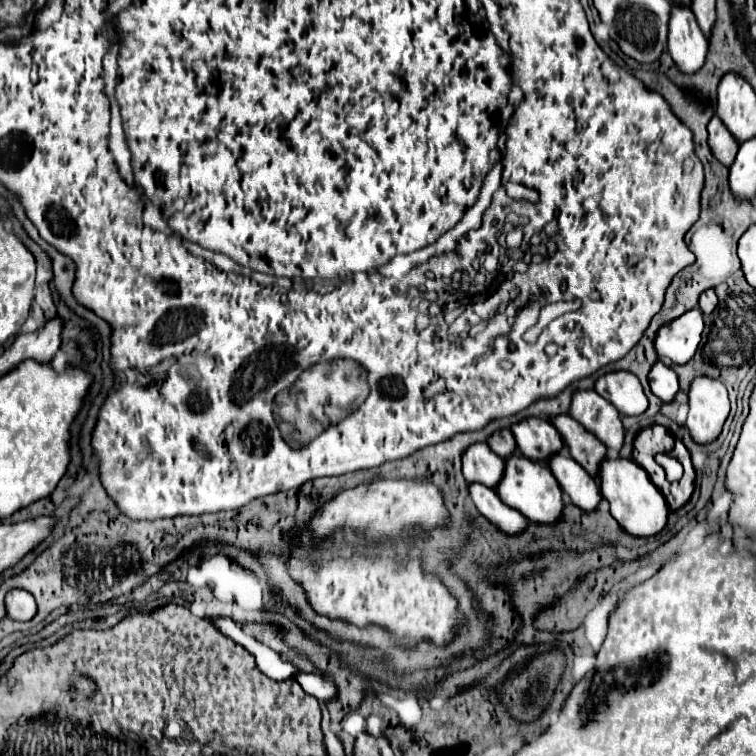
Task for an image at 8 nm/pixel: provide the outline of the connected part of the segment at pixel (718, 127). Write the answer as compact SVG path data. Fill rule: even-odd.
M713 117L709 121L707 129L709 129L709 147L711 147L713 157L719 163L723 163L725 167L731 167L733 161L735 161L739 145L733 141L731 133L727 131L727 127L721 123L719 117Z

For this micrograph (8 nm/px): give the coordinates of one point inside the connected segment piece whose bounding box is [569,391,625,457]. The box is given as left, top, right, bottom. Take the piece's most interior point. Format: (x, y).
(597, 415)

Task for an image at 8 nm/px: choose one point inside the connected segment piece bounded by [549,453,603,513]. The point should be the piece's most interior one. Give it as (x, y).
(574, 480)

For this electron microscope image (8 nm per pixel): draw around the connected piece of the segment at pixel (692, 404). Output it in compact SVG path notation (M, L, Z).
M699 377L689 391L689 417L687 429L695 443L707 445L721 435L723 423L729 415L727 389L721 381Z

